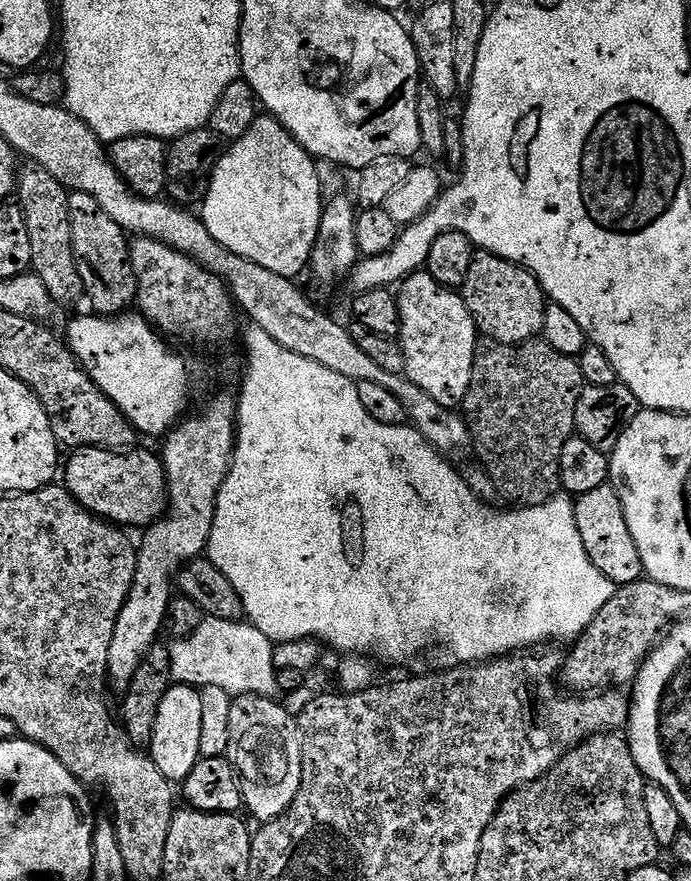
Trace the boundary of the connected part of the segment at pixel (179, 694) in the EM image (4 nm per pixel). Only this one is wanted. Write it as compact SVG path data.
M173 683L164 691L156 709L156 726L151 743L156 744L156 752L151 753L152 760L167 780L183 782L202 759L202 714L204 713L204 694L199 687L191 684Z

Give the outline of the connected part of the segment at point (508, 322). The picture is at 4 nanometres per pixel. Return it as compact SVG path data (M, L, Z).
M488 254L483 257L485 260L481 259L479 263L473 267L472 275L470 277L470 289L472 288L472 308L470 307L471 315L476 317L477 325L485 333L489 332L494 339L497 340L497 345L507 346L509 344L521 344L527 340L537 339L543 333L544 330L544 305L546 303L546 297L543 288L541 288L540 283L536 281L536 277L532 275L531 272L527 272L524 268L519 268L517 264L512 264L508 260L499 260L498 257Z

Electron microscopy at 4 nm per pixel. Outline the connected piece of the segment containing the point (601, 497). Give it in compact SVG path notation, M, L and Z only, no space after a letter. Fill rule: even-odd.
M605 486L590 490L590 494L575 497L574 507L578 534L582 534L582 546L586 546L590 562L617 586L641 580L644 576L642 554L638 554L638 546L634 546L634 534L630 534L630 526L626 526L626 514L622 514L622 502L616 489Z

